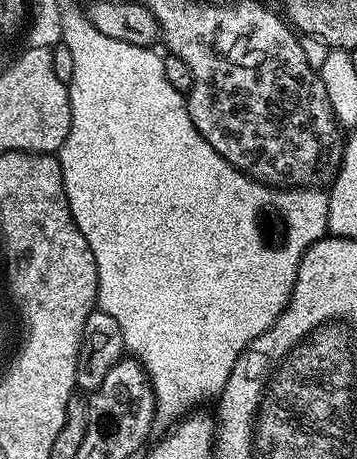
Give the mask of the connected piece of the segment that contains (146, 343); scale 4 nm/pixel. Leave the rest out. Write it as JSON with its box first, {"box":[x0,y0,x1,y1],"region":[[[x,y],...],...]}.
{"box":[57,17,329,428],"region":[[[64,17],[63,20],[63,44],[72,50],[73,54],[73,78],[69,85],[71,92],[71,127],[69,128],[69,136],[65,140],[65,144],[59,151],[57,157],[59,159],[59,167],[61,168],[61,176],[63,177],[63,187],[65,188],[65,196],[69,200],[69,208],[73,212],[73,220],[77,224],[77,228],[81,232],[81,236],[85,236],[85,240],[89,240],[89,248],[93,252],[93,260],[97,264],[97,280],[99,281],[99,296],[97,299],[98,309],[105,311],[109,316],[113,316],[113,320],[117,320],[117,324],[121,324],[121,336],[126,353],[135,361],[143,363],[143,370],[147,374],[147,381],[151,383],[151,391],[155,394],[155,415],[154,421],[160,426],[171,428],[176,425],[184,416],[190,415],[192,411],[202,402],[218,399],[219,394],[225,388],[225,380],[229,380],[229,372],[233,372],[233,364],[237,360],[237,356],[246,348],[253,340],[257,340],[257,336],[261,336],[276,320],[281,316],[281,312],[287,306],[288,300],[293,292],[293,284],[297,280],[297,272],[299,265],[303,259],[303,253],[315,242],[320,242],[327,234],[327,213],[329,212],[329,204],[327,203],[327,194],[320,192],[315,188],[283,188],[278,191],[279,194],[275,198],[275,202],[279,206],[291,206],[291,214],[287,214],[283,218],[283,243],[279,247],[270,246],[263,239],[263,230],[259,227],[259,213],[263,210],[263,205],[270,200],[272,191],[264,186],[262,182],[257,182],[253,178],[241,173],[237,168],[233,168],[233,164],[229,164],[221,157],[218,152],[210,146],[209,143],[201,136],[201,132],[197,132],[197,128],[193,124],[193,120],[187,111],[187,100],[184,95],[177,92],[177,88],[173,88],[173,84],[169,84],[169,80],[165,80],[165,64],[160,55],[155,55],[154,49],[146,46],[134,46],[133,44],[125,44],[121,40],[109,40],[109,36],[101,36],[101,32],[97,32],[97,28],[91,23],[90,17],[83,18]]]}

